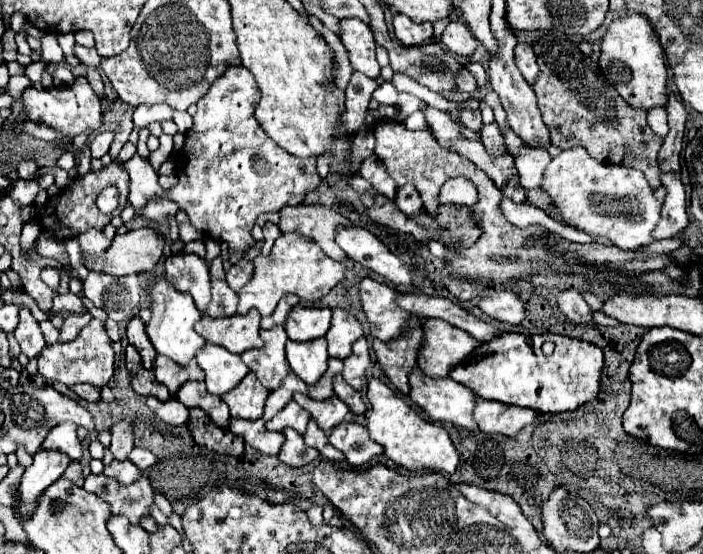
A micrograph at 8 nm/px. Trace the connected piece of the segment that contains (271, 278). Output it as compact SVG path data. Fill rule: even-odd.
M296 232L282 234L274 242L274 248L268 256L258 256L254 260L254 278L238 292L238 314L246 314L250 308L256 308L262 316L268 316L270 312L274 312L278 300L290 292L298 294L304 302L316 302L324 294L328 294L350 268L354 268L354 260L346 258L342 262L336 262L322 250L318 250L318 246L310 238L304 238Z

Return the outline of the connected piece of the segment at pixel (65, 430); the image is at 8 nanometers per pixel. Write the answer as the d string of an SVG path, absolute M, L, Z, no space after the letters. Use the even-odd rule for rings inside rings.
M62 422L50 430L46 440L42 442L44 450L60 450L68 454L72 460L82 458L82 444L76 436L76 426L74 422Z

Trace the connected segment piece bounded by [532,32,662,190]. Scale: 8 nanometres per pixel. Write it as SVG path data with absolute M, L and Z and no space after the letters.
M542 32L540 40L536 40L532 44L536 56L538 56L538 66L540 66L540 76L534 82L534 94L538 98L538 108L542 112L542 120L550 130L550 144L558 146L560 150L572 148L572 146L582 146L588 150L588 154L600 162L608 162L608 164L622 164L622 166L630 166L636 170L642 170L642 174L646 176L648 184L652 186L652 190L656 190L658 186L662 186L660 182L660 168L658 168L658 160L656 154L662 146L662 140L650 130L650 126L646 124L646 112L632 108L610 84L606 82L606 78L590 66L588 60L584 60L582 52L578 50L576 42L572 42L566 34L558 34L558 32Z

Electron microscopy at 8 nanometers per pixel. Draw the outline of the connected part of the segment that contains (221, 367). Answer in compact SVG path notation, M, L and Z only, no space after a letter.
M208 342L198 350L196 360L206 372L206 386L210 394L218 396L230 392L250 372L238 354L232 354L226 348Z

